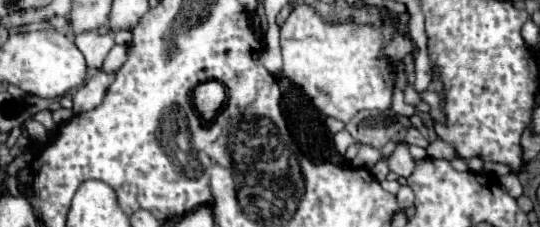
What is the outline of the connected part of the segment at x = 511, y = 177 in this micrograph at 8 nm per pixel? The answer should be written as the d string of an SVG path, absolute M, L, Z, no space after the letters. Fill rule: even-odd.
M507 174L507 176L501 176L499 178L499 184L503 186L503 190L507 194L511 194L513 198L519 198L523 194L523 188L521 188L521 182L517 178L517 174Z

